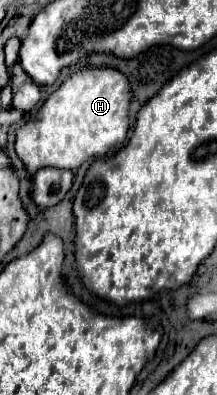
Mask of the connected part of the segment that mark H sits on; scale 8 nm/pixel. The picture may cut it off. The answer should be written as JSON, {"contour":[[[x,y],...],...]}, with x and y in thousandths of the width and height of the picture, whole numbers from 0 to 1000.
{"contour":[[[396,167],[387,177],[341,182],[258,233],[240,233],[230,248],[203,258],[203,268],[129,314],[83,324],[74,390],[120,415],[138,441],[212,420],[359,430],[387,410],[415,410],[424,400],[470,400],[571,365],[599,324],[599,299],[590,299],[599,258],[608,258],[608,223],[590,213],[590,197],[553,177],[498,172],[498,167],[470,167],[470,172]]]}

